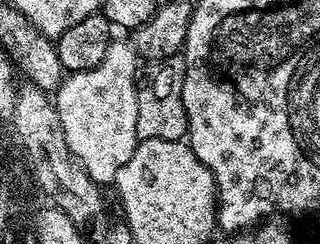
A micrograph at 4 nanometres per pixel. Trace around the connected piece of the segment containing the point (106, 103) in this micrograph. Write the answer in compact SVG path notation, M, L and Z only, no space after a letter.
M112 41L109 53L105 53L105 61L101 61L97 69L70 72L53 95L53 102L61 119L61 129L65 133L69 149L79 164L87 170L89 177L100 185L114 184L121 165L125 165L125 161L133 157L135 145L140 142L137 133L139 96L137 82L135 83L135 59L137 60L137 52L130 42Z

